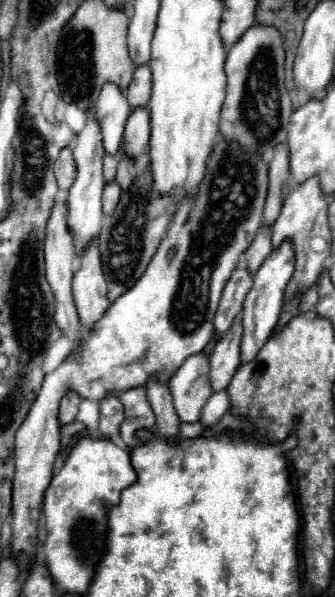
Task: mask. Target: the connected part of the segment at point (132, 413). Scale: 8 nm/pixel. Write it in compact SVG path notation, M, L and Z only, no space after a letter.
M131 387L127 391L119 393L119 399L125 407L125 421L121 423L121 439L131 449L139 445L139 439L135 437L137 429L153 429L155 415L151 413L151 405L147 405L147 395L143 387Z

